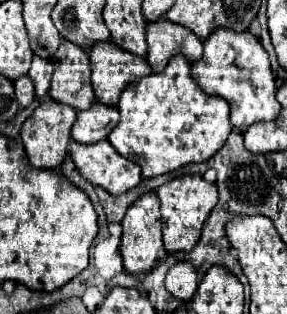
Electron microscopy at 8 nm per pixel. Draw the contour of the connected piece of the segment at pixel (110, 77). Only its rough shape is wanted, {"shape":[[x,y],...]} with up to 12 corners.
{"shape":[[97,43],[93,91],[117,105],[131,81],[153,73],[143,57]]}

